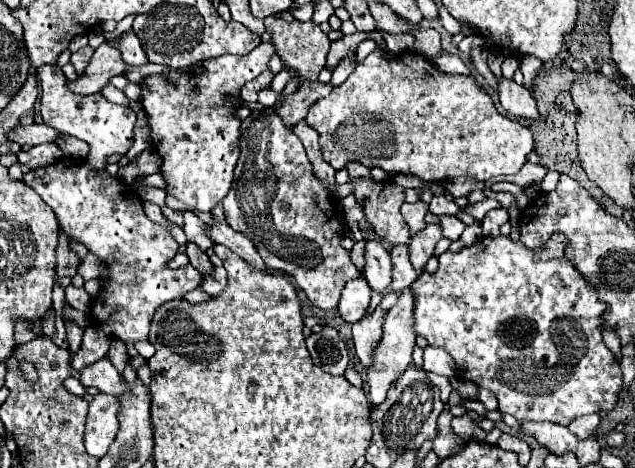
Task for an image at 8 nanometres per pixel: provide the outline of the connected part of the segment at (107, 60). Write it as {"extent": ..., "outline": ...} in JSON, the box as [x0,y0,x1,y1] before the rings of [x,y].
{"extent":[68,42,128,94],"outline":[[[104,42],[94,52],[86,74],[76,82],[68,82],[68,86],[78,94],[94,94],[100,92],[108,80],[116,74],[126,74],[128,64],[122,62],[122,54],[118,50],[118,42]]]}

